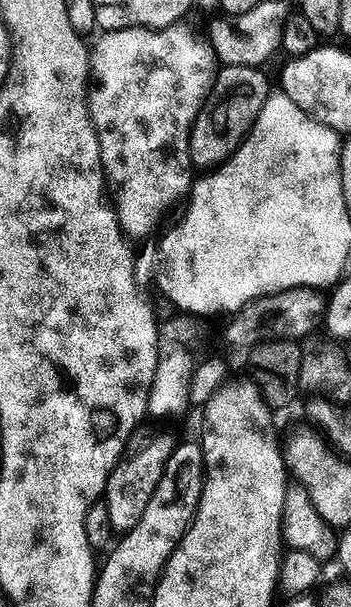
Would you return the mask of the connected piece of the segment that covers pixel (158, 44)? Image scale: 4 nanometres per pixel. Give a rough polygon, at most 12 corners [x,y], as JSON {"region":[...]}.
{"region":[[185,25],[105,31],[88,106],[148,235],[191,190],[218,61]]}

